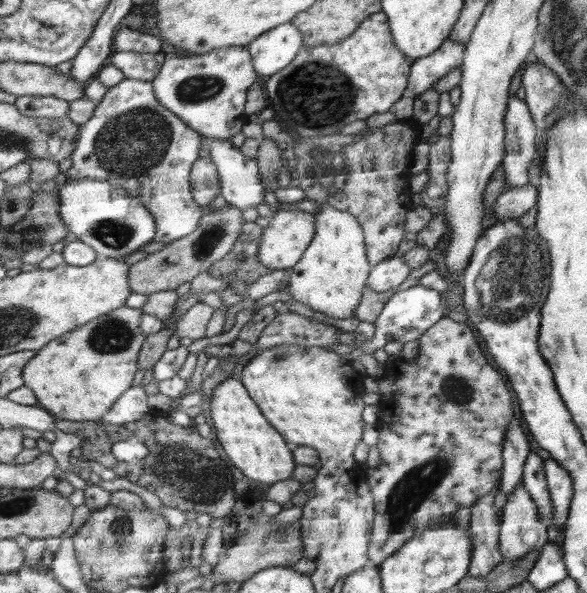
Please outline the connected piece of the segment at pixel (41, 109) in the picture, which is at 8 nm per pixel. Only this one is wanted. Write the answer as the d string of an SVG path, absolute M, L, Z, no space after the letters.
M24 95L16 100L24 115L64 118L70 114L72 103L57 96Z

